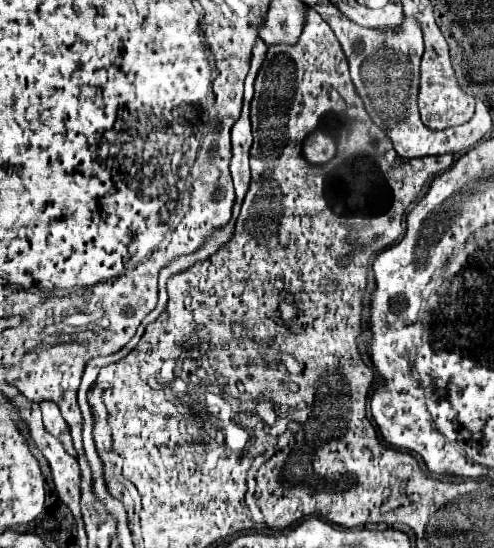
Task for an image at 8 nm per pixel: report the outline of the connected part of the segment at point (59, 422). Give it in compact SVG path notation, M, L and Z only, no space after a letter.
M47 400L41 402L41 414L43 414L43 426L49 434L53 434L61 444L63 448L67 450L67 454L71 456L77 456L75 448L73 448L73 442L71 442L71 434L69 434L69 428L67 428L67 422L63 420L59 408Z

